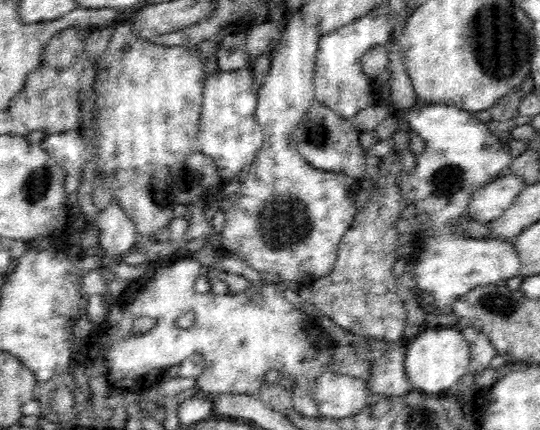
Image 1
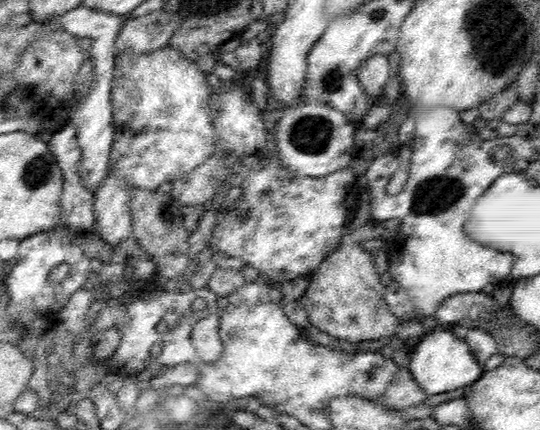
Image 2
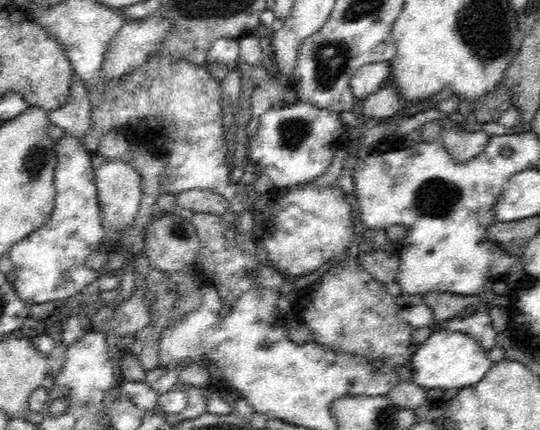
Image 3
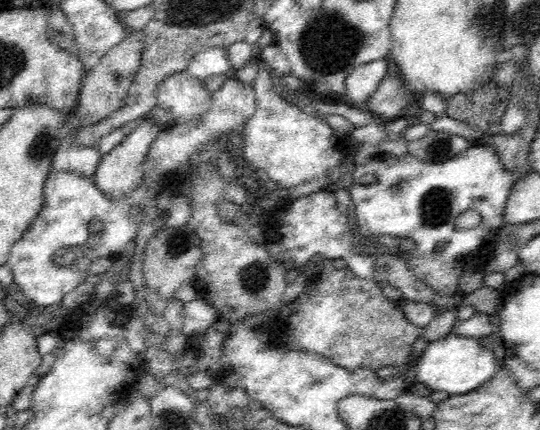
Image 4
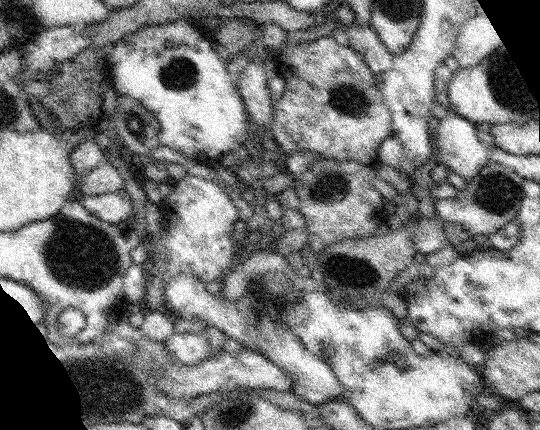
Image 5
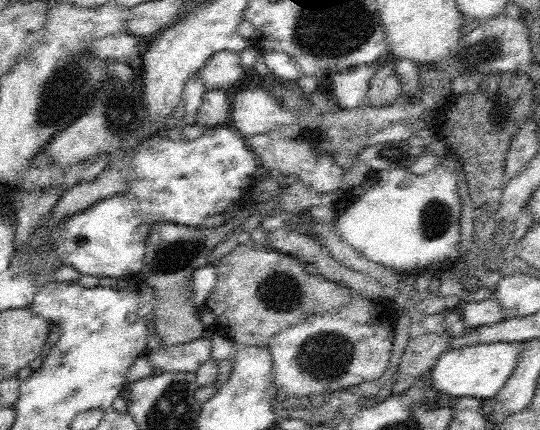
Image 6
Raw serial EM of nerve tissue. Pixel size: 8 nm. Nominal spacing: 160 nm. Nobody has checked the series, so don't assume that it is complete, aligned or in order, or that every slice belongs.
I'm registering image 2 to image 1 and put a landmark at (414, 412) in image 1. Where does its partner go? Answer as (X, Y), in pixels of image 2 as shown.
(417, 417)

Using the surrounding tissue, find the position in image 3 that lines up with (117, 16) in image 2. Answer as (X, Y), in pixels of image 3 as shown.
(115, 10)

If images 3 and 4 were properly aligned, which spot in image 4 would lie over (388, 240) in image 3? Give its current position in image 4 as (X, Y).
(389, 239)

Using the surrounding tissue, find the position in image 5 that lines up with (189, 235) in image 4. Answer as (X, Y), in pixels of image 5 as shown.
(327, 267)

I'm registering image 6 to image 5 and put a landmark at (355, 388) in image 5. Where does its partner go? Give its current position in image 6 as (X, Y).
(84, 205)

